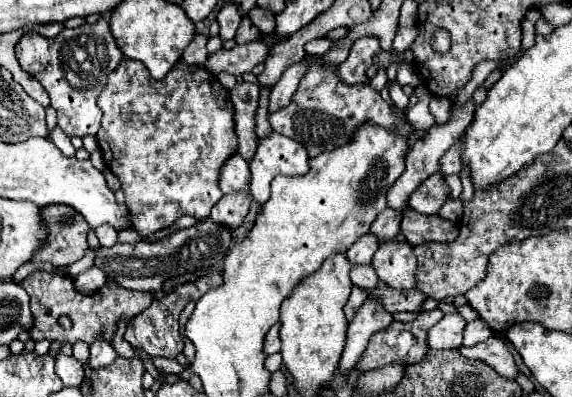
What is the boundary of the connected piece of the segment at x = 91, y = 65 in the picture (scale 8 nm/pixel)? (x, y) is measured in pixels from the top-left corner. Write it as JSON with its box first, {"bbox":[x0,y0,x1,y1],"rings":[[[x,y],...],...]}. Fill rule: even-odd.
{"bbox":[16,17,122,137],"rings":[[[100,17],[100,21],[94,25],[86,23],[76,29],[64,29],[54,39],[42,37],[38,33],[26,33],[16,45],[16,57],[22,69],[28,71],[34,79],[38,79],[48,91],[50,105],[58,113],[58,127],[68,137],[86,137],[98,133],[102,121],[102,109],[98,109],[96,99],[106,87],[108,75],[122,61],[122,51],[118,49],[118,43],[114,41],[114,35],[108,23],[104,21],[104,17]],[[78,33],[82,33],[82,37],[94,37],[94,41],[102,45],[102,49],[78,49],[76,43],[70,39],[70,37],[78,37]]]}

